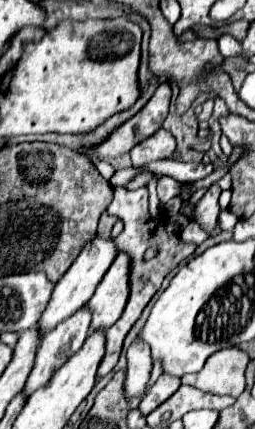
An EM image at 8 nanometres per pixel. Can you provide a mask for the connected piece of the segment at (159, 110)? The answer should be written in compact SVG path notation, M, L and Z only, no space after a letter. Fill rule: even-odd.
M162 83L152 99L126 123L116 127L102 143L90 147L98 159L108 159L108 157L120 157L128 153L134 145L144 141L146 137L154 135L160 127L162 121L166 119L168 107L170 107L170 97L172 89L168 83Z

